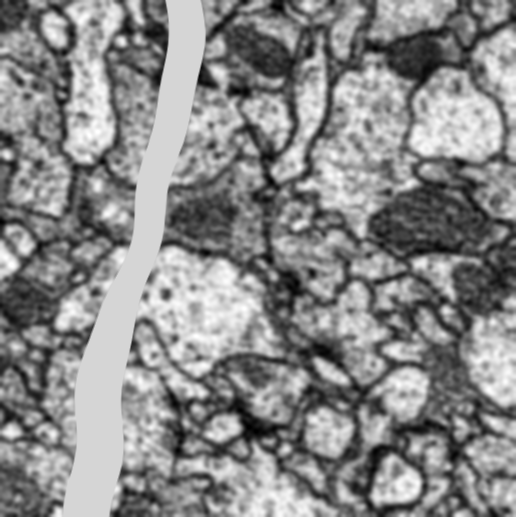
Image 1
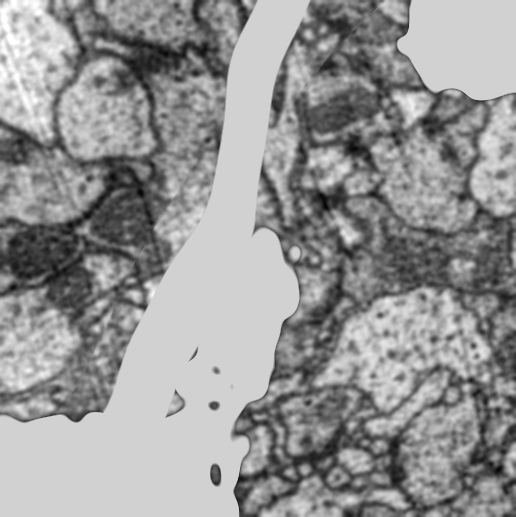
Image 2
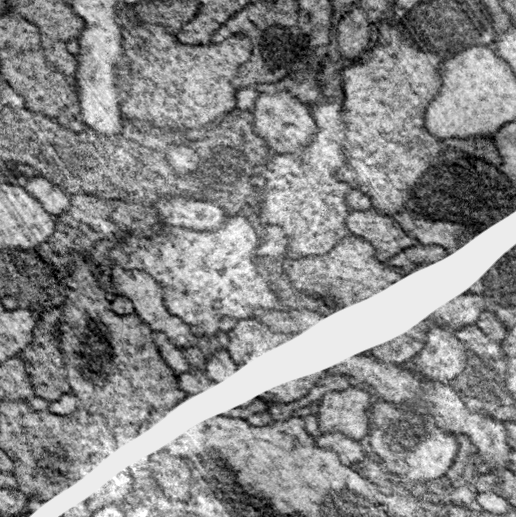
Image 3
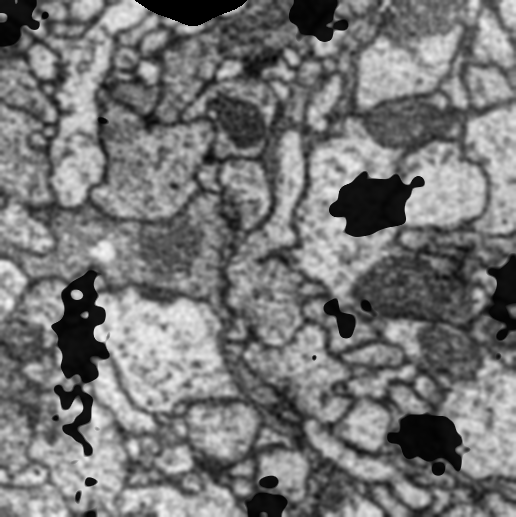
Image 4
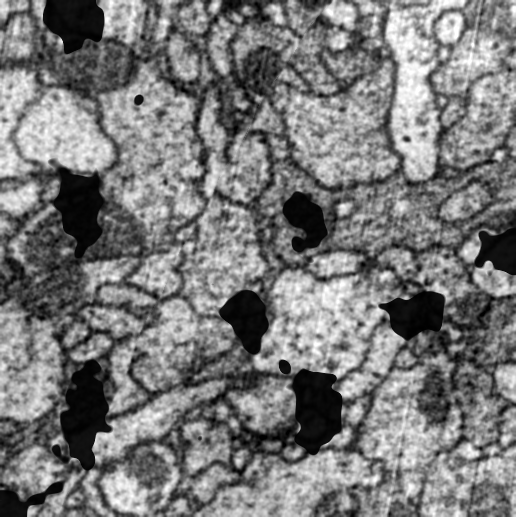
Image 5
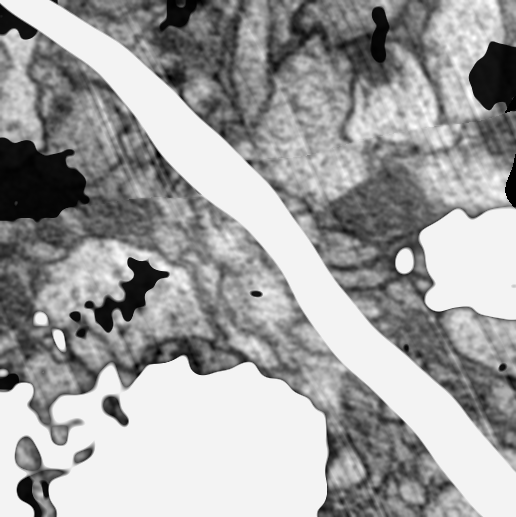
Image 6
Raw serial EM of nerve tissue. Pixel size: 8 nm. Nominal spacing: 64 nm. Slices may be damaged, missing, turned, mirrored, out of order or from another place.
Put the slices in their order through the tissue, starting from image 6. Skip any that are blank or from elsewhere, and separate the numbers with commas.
6, 2, 1, 4, 5, 3

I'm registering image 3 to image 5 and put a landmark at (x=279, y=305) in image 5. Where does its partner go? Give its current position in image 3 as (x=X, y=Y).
(x=248, y=249)

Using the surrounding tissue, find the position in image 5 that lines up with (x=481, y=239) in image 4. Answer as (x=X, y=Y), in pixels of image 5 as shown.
(x=22, y=182)

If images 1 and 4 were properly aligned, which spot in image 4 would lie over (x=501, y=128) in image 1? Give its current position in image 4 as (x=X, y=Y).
(x=481, y=198)

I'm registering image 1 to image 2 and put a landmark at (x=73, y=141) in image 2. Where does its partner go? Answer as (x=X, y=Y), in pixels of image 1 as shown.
(x=488, y=147)

